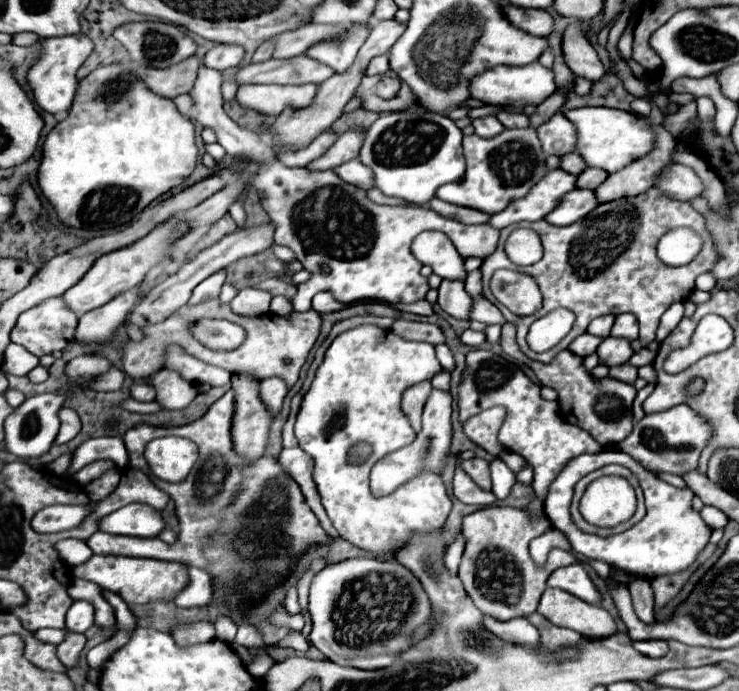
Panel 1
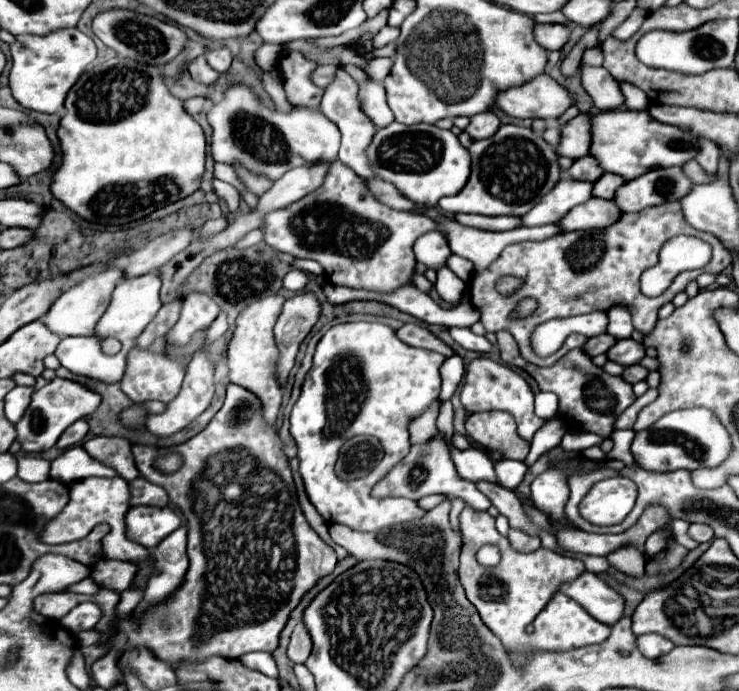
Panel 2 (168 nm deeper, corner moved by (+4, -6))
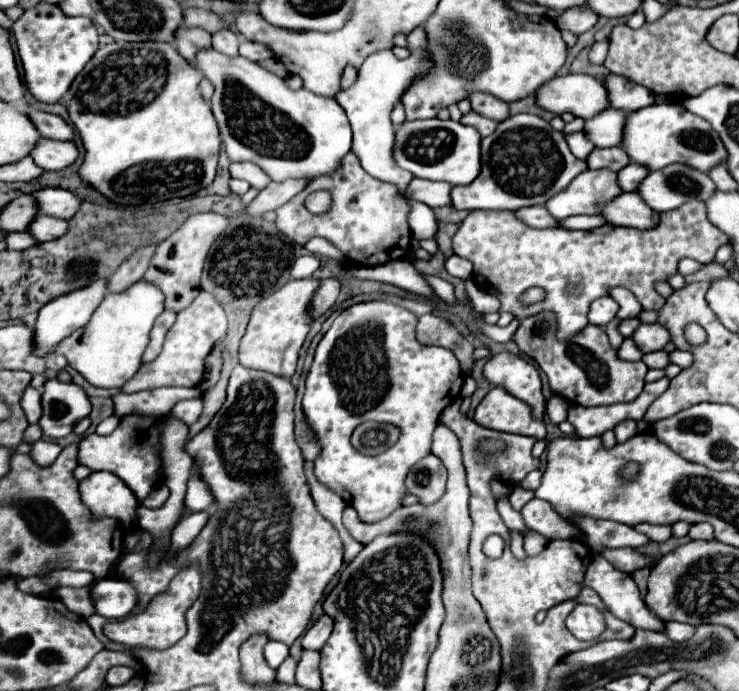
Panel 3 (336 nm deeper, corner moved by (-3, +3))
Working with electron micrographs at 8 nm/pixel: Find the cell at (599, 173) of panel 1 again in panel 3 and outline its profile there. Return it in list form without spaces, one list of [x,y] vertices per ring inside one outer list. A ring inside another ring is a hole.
[[[628,164],[618,172],[618,186],[622,188],[622,192],[630,192],[636,190],[636,186],[646,178],[648,168],[640,166],[640,164]]]

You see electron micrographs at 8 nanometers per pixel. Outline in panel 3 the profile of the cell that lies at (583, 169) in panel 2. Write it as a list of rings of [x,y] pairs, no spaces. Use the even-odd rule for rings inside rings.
[[[596,148],[586,158],[588,168],[608,168],[612,172],[622,170],[626,164],[630,164],[630,158],[622,148]]]

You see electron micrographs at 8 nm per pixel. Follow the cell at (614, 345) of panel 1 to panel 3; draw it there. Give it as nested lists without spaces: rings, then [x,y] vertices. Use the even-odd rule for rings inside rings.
[[[642,324],[638,326],[636,334],[632,334],[632,340],[642,352],[656,352],[662,350],[670,340],[668,340],[668,330],[662,328],[660,324]]]

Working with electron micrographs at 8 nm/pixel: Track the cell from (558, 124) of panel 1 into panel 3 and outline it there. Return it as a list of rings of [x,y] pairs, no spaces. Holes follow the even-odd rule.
[[[610,108],[596,114],[596,118],[584,120],[584,134],[596,148],[610,148],[622,144],[622,128],[624,128],[624,112]]]

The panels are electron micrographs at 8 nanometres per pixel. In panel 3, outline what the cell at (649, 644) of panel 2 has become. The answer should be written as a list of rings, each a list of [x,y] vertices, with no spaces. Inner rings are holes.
[[[664,622],[664,634],[672,640],[672,642],[684,642],[690,640],[694,634],[694,626],[690,624],[682,624],[682,622]]]

